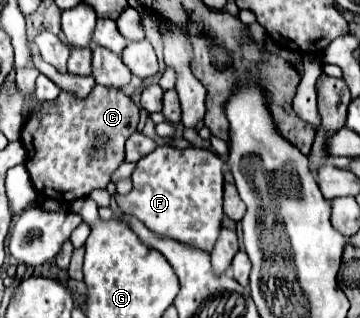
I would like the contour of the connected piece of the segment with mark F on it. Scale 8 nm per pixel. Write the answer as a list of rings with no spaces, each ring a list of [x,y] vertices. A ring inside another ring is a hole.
[[[162,145],[136,163],[132,173],[132,191],[128,195],[116,195],[116,201],[126,215],[140,219],[150,231],[212,251],[214,241],[218,239],[218,229],[222,227],[222,167],[224,159],[208,149],[176,149],[172,145]]]

